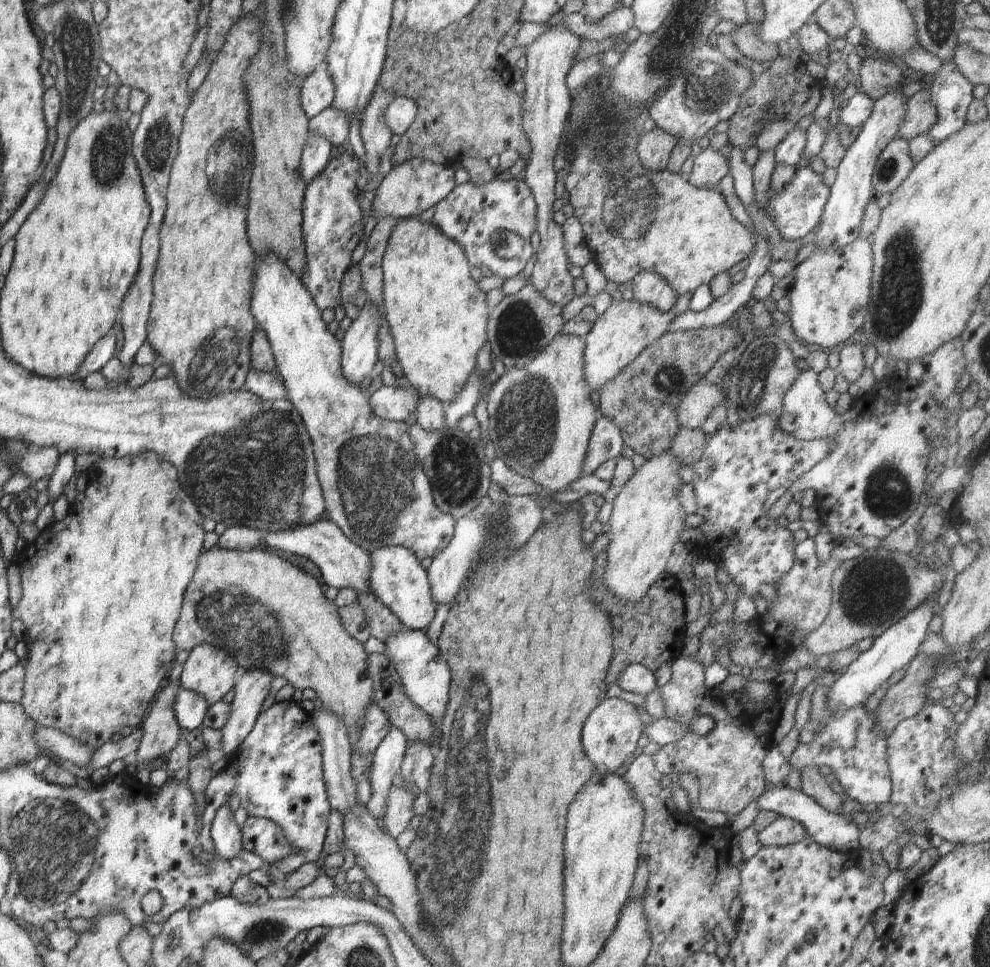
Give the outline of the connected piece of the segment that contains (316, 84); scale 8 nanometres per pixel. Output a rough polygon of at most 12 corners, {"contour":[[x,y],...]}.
{"contour":[[325,66],[301,82],[302,110],[311,119],[335,99]]}

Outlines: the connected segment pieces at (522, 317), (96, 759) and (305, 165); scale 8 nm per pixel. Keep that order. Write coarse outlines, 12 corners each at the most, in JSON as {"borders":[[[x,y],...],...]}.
{"borders":[[[532,284],[490,310],[499,368],[524,368],[563,332],[562,307]],[[142,730],[94,750],[90,770],[112,766],[136,752]],[[310,132],[301,154],[306,184],[330,157],[331,142]]]}

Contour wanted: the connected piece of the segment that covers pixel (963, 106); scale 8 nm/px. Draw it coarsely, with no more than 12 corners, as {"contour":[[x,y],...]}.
{"contour":[[952,62],[928,78],[938,144],[967,123],[973,84]]}

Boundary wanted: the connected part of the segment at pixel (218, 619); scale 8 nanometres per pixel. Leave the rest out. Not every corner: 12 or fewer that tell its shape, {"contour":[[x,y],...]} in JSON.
{"contour":[[277,552],[200,553],[173,640],[312,688],[354,748],[368,653]]}

